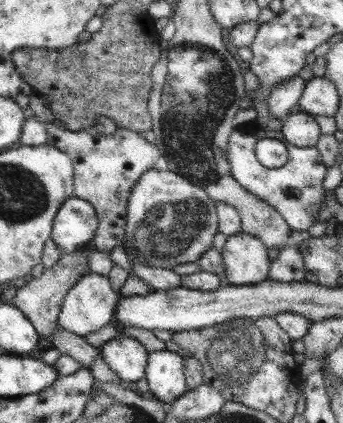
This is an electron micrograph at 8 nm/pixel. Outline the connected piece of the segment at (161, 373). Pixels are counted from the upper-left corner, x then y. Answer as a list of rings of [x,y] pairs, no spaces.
[[[164,349],[149,353],[147,379],[151,393],[166,407],[180,399],[189,389],[185,375],[184,358]]]

